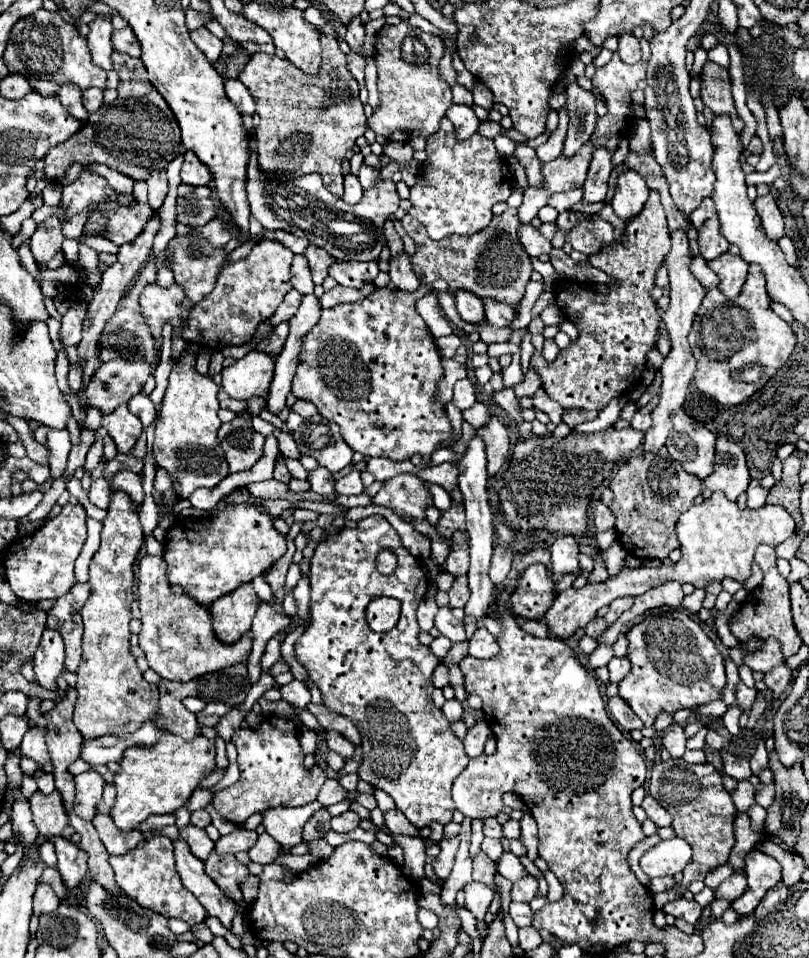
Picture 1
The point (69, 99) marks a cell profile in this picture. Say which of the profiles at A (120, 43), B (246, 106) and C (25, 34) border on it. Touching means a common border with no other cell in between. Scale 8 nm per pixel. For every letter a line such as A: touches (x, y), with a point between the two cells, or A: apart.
A: apart
B: apart
C: touches (69, 82)

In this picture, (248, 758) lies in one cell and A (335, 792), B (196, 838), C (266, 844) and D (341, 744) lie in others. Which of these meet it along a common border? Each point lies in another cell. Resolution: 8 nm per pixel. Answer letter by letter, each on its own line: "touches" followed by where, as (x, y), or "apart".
A: touches (319, 789)
B: apart
C: apart
D: apart

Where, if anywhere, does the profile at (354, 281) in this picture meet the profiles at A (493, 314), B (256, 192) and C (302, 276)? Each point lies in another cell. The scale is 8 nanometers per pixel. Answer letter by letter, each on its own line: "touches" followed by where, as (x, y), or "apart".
A: apart
B: touches (356, 260)
C: apart

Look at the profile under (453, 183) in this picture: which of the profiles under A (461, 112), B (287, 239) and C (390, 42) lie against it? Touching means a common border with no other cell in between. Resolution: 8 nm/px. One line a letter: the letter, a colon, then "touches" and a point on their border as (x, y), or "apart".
A: touches (454, 130)
B: apart
C: touches (438, 129)

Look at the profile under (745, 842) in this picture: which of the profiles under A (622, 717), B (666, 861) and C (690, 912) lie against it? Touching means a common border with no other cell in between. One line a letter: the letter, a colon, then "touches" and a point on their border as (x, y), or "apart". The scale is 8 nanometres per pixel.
A: apart
B: apart
C: apart

